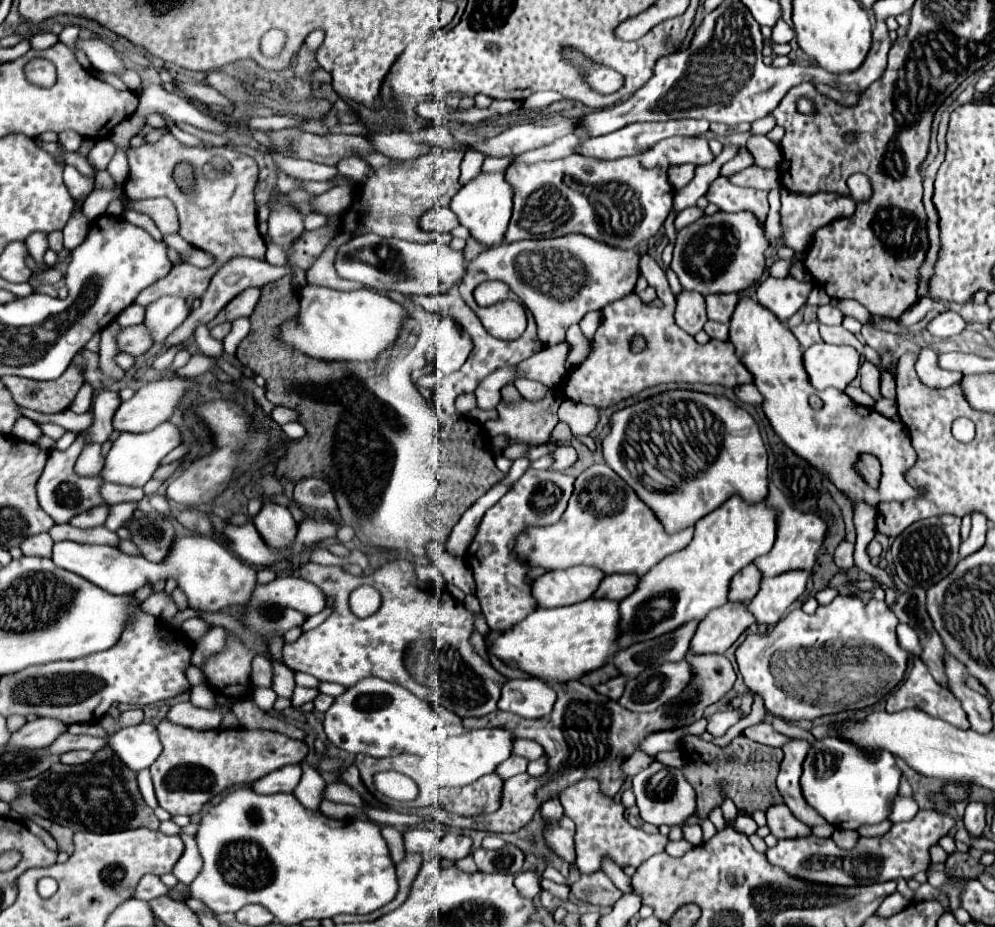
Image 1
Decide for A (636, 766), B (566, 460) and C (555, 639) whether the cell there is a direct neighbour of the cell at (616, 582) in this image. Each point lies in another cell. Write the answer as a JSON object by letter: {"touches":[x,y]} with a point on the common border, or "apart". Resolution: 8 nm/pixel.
{"A":"apart","B":"apart","C":{"touches":[604,599]}}

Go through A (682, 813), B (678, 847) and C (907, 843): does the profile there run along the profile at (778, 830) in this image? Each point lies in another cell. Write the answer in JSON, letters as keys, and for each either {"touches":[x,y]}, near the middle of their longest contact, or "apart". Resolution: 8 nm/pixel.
{"A":"apart","B":"apart","C":{"touches":[795,837]}}

